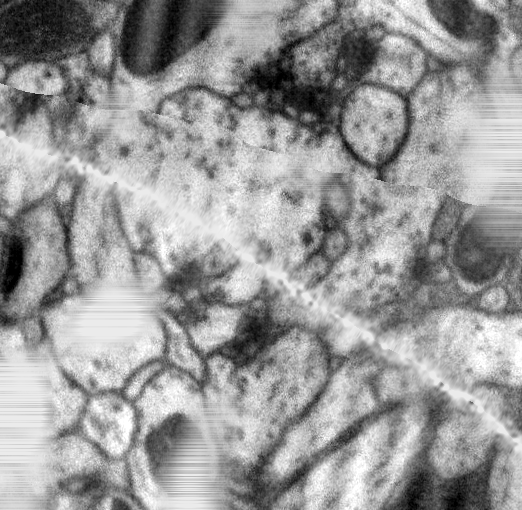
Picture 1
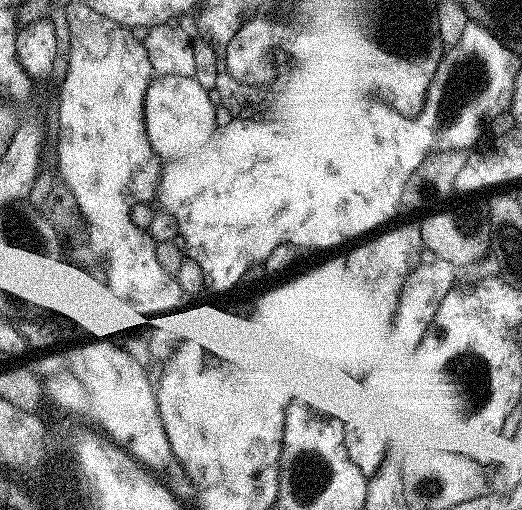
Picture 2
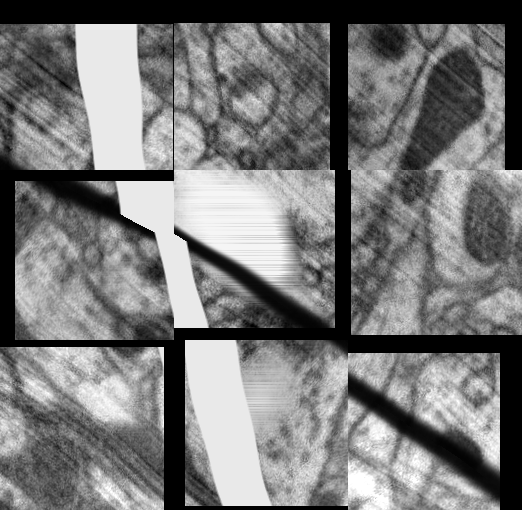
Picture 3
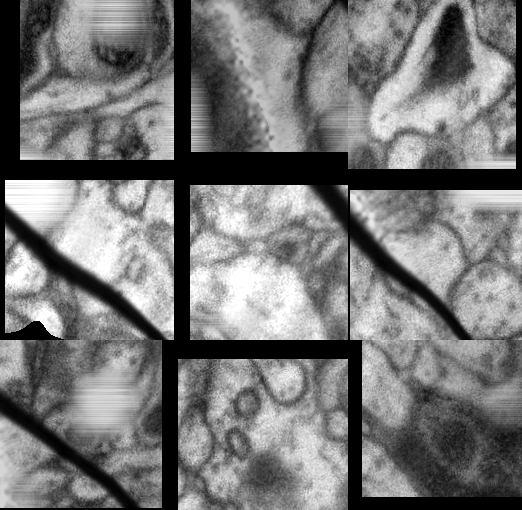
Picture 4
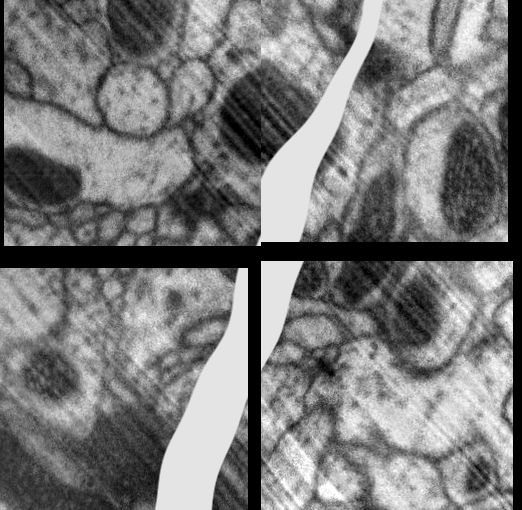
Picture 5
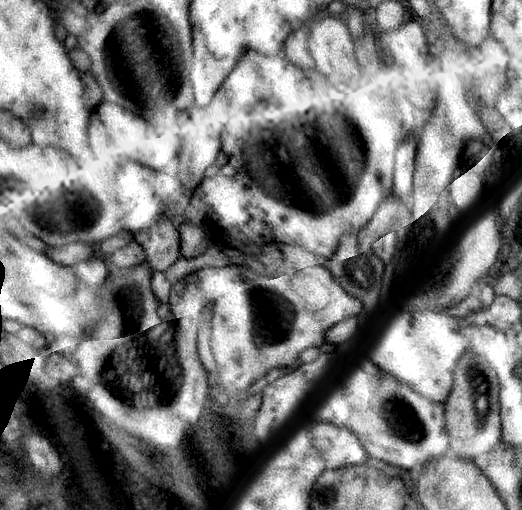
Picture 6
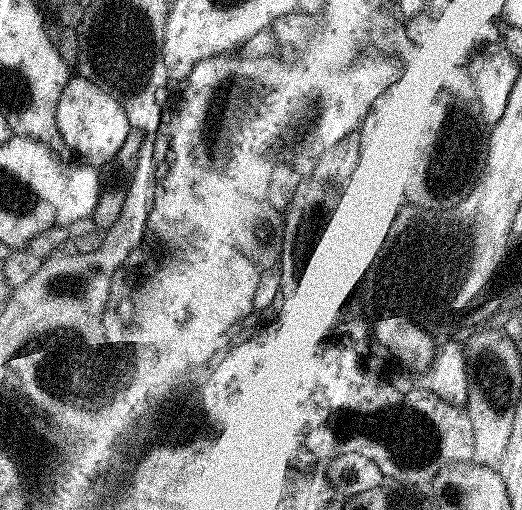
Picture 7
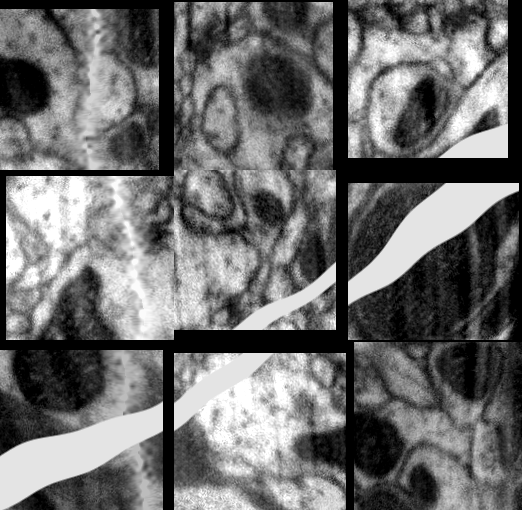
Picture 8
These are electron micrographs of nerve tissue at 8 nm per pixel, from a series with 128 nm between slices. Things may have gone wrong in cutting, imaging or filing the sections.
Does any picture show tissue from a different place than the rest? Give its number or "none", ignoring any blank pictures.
none

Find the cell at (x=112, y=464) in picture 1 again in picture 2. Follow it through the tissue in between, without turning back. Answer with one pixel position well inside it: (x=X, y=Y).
(x=435, y=477)

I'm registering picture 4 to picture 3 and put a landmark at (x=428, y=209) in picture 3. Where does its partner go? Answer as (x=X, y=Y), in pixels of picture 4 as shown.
(x=66, y=24)

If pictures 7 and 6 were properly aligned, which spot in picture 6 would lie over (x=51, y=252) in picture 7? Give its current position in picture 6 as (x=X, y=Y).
(x=99, y=262)

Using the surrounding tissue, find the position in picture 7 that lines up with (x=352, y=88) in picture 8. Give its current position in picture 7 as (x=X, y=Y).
(x=349, y=114)

